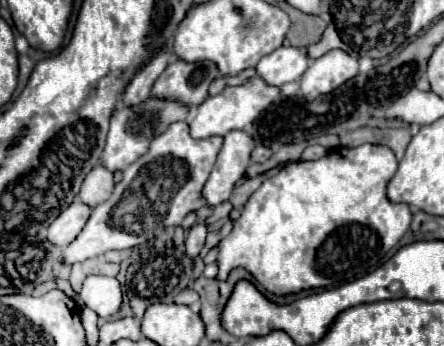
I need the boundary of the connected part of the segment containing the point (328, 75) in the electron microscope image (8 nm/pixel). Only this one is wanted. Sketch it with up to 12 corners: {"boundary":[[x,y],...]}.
{"boundary":[[343,49],[311,61],[301,79],[305,99],[335,91],[359,73]]}

